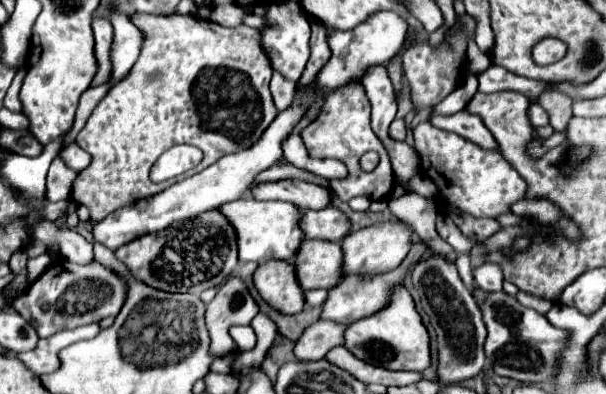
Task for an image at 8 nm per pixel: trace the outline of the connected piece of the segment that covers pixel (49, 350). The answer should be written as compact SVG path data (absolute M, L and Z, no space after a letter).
M85 325L79 329L67 329L61 333L55 333L53 337L41 339L39 347L27 355L17 355L23 363L27 363L27 367L31 371L35 371L37 375L47 375L53 373L61 367L59 361L59 351L69 347L75 341L83 341L83 339L93 339L99 333L99 325Z

